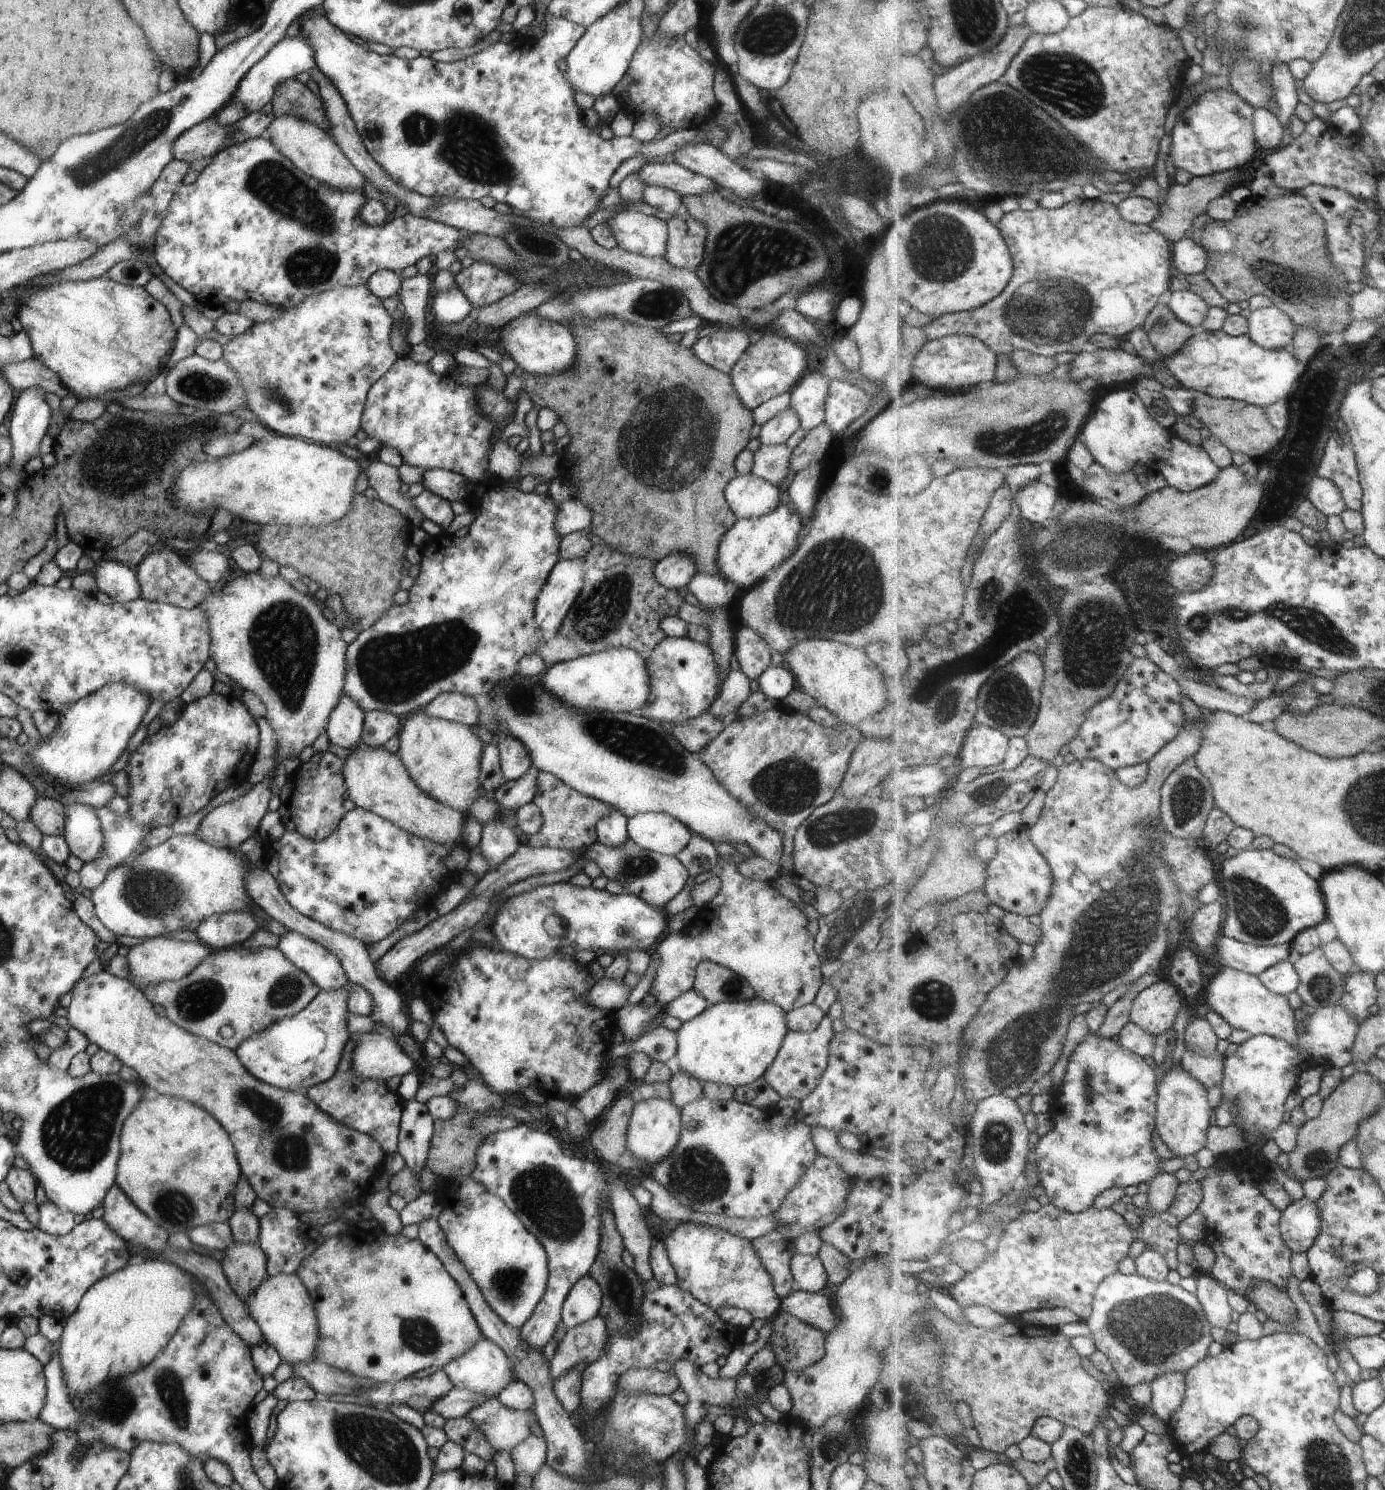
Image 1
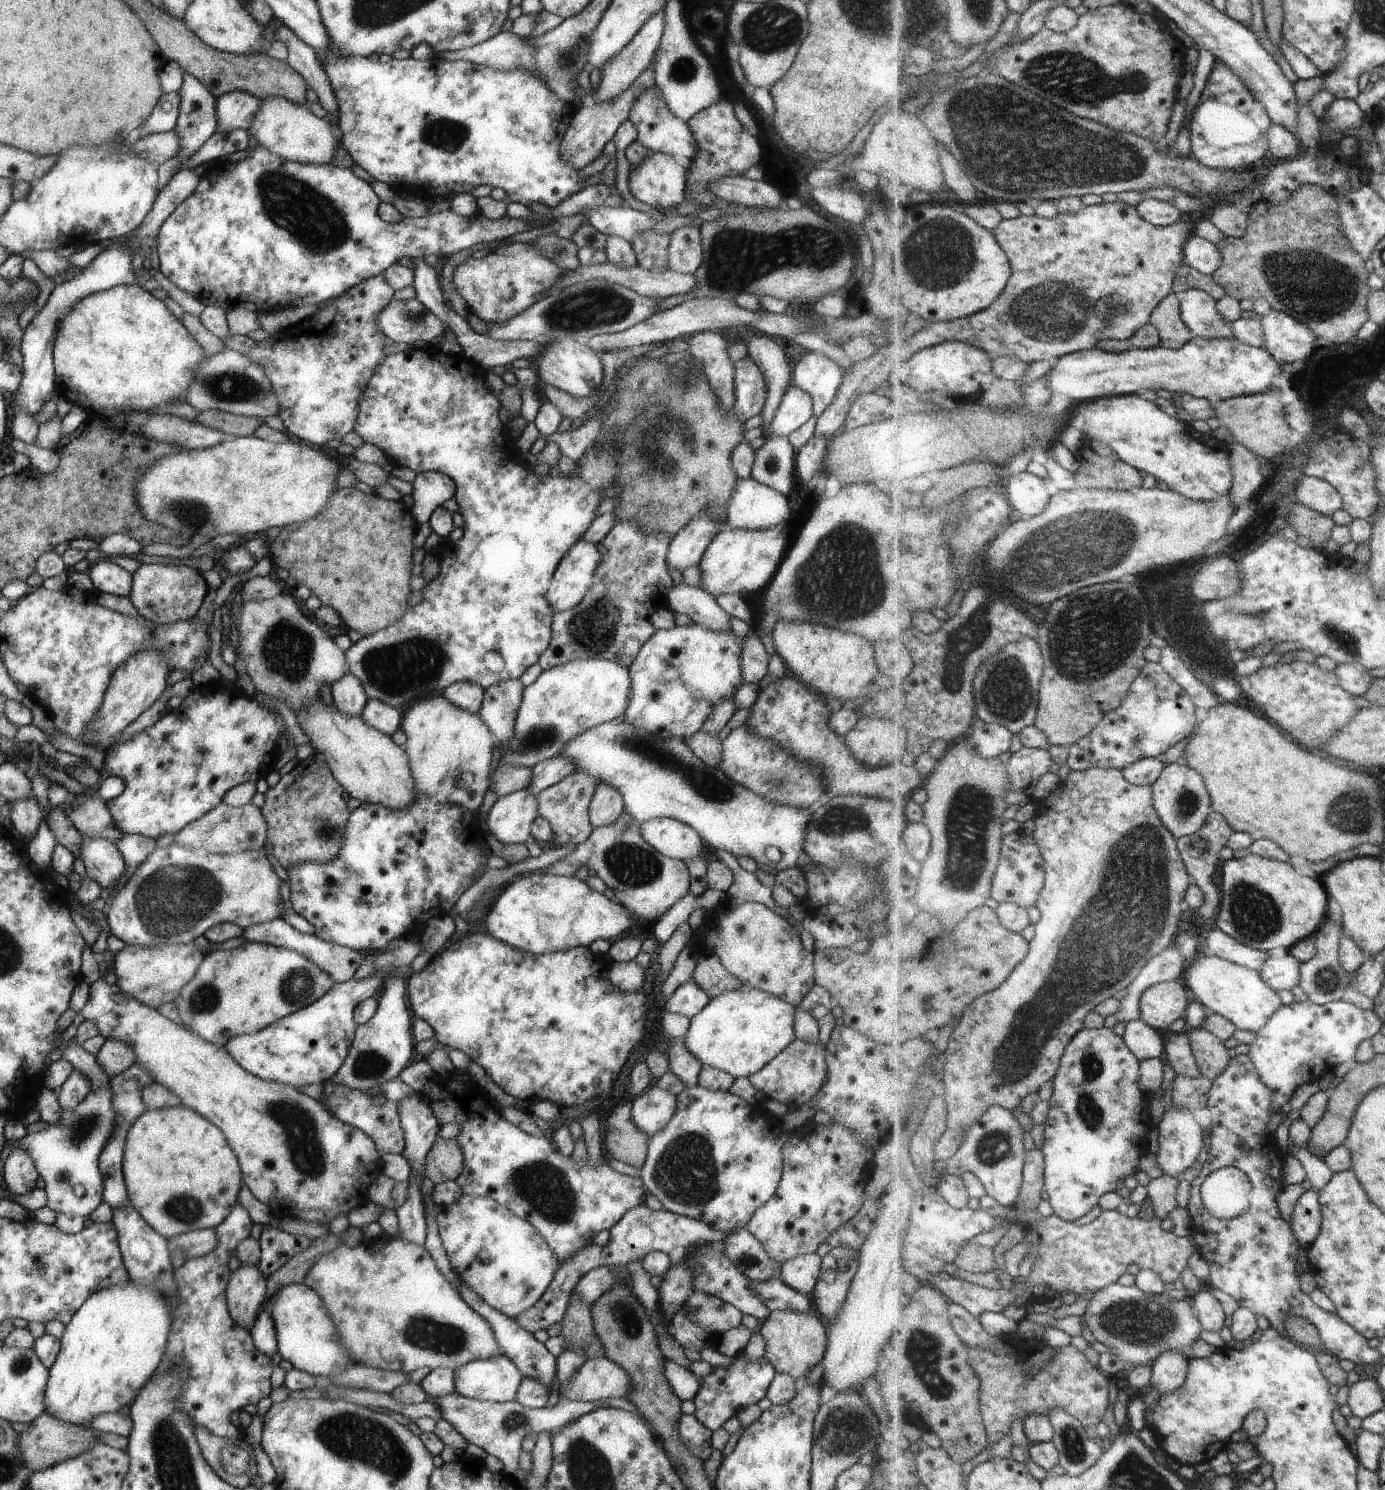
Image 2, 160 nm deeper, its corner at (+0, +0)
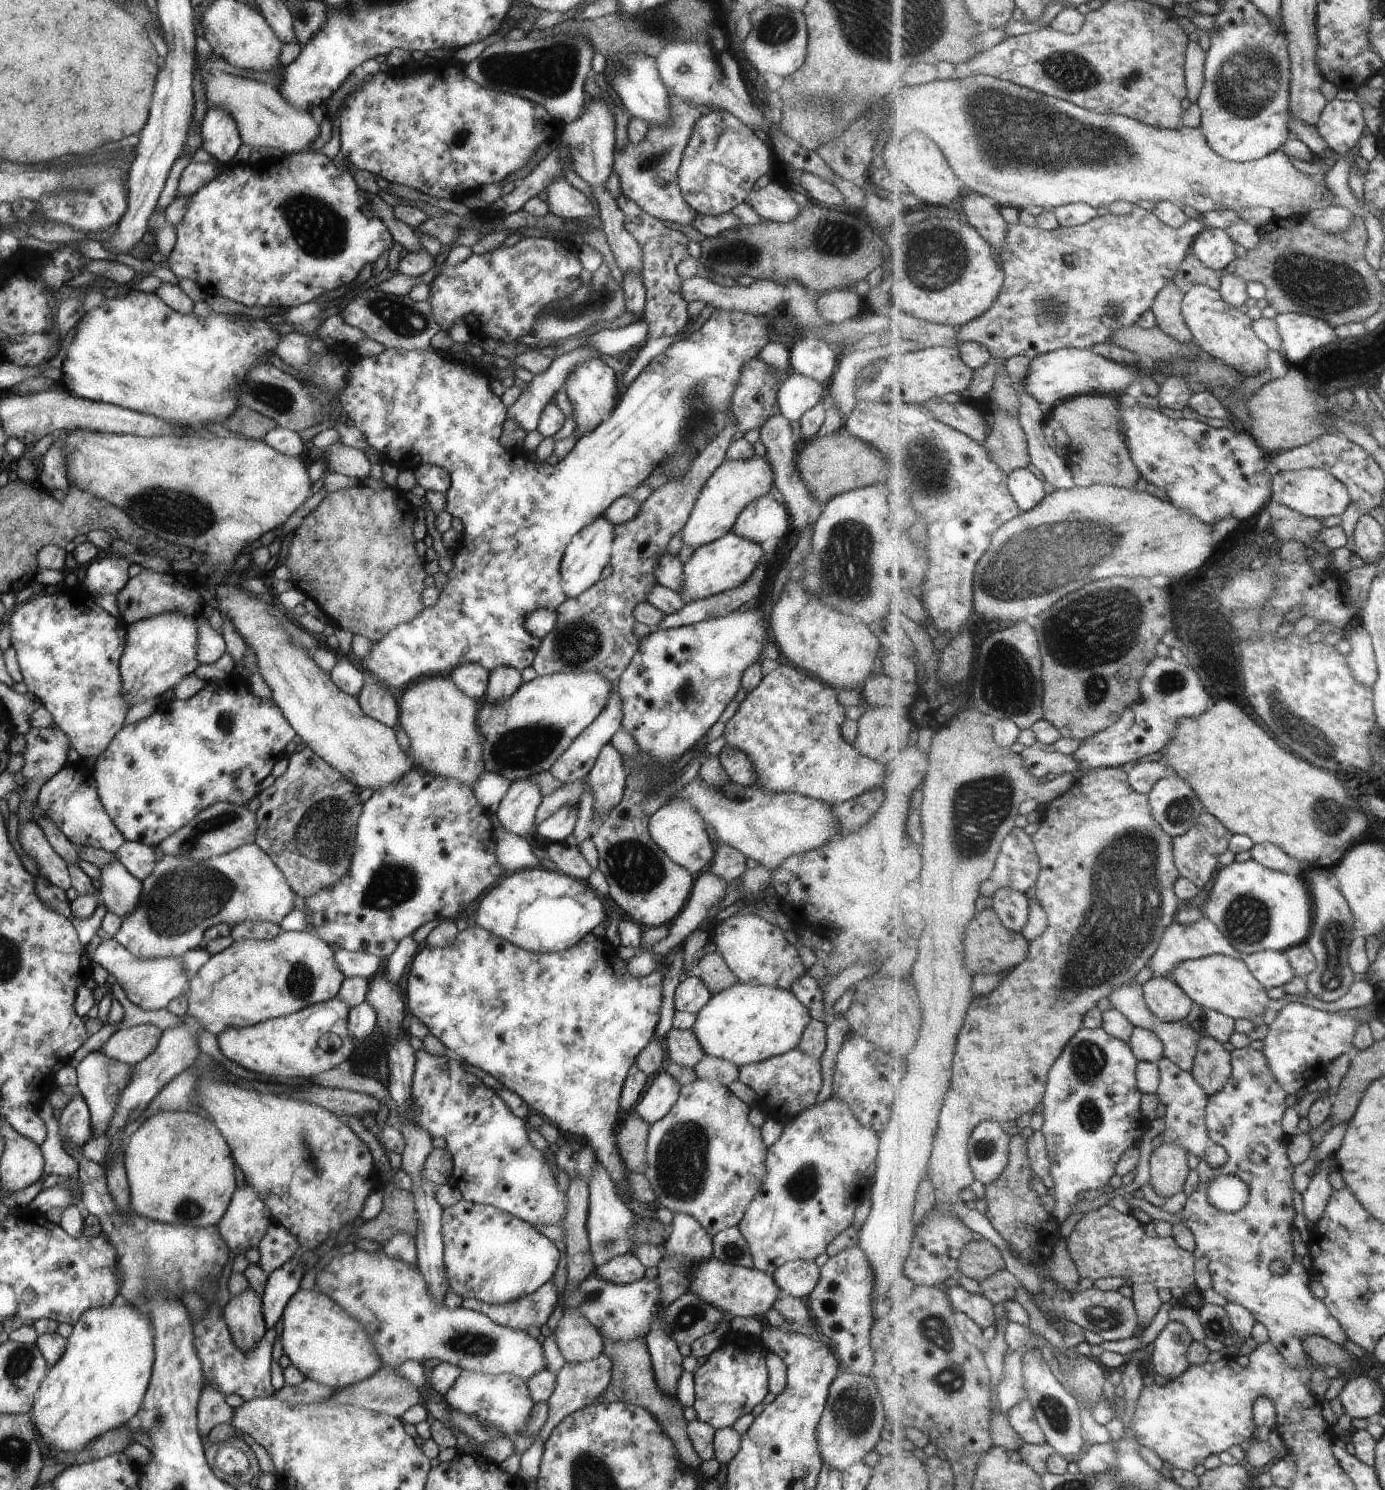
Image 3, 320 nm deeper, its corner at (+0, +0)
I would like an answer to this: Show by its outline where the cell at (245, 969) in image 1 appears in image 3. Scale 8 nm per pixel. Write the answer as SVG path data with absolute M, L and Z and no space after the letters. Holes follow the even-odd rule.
M279 931L267 940L233 941L221 952L211 955L187 982L185 1013L196 1018L204 1030L216 1035L227 1027L248 1027L329 1000L336 996L343 979L332 957L332 948L326 942L309 931Z

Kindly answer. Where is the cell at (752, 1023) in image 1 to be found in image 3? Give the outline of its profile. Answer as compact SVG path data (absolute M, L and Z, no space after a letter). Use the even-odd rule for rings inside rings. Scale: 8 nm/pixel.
M739 981L712 994L694 1015L690 1029L703 1054L721 1058L735 1066L761 1062L795 1049L810 1020L807 1010L797 1002L790 990L749 986Z

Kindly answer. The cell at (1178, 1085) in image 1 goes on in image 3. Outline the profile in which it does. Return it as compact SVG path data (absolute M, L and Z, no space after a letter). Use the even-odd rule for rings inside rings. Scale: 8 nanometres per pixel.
M1158 1144L1150 1157L1150 1180L1156 1193L1164 1199L1184 1190L1188 1174L1187 1154L1182 1146Z

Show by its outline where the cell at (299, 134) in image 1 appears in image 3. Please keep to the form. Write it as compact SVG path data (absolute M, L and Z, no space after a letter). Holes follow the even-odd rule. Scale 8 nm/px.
M200 70L199 74L207 108L223 109L235 121L242 143L254 149L259 146L271 146L284 155L302 148L309 150L309 145L318 136L318 126L310 114L299 111L285 102L277 88L239 75L225 74L219 70Z

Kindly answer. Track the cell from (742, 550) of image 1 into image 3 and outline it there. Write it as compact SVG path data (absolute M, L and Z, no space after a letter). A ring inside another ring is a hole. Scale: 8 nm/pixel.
M729 530L715 541L703 544L692 551L689 560L682 564L683 586L679 590L679 596L685 602L689 602L737 588L749 578L765 557L759 542L741 538Z

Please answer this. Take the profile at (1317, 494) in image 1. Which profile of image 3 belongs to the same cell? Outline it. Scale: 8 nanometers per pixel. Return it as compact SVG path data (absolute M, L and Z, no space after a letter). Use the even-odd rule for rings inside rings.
M1306 468L1296 471L1279 471L1273 476L1275 500L1308 517L1321 519L1340 517L1351 504L1349 489L1327 469Z

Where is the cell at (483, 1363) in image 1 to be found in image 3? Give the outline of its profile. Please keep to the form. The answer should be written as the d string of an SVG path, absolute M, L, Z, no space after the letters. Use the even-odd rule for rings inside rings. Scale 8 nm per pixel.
M462 1370L455 1382L443 1395L444 1402L457 1412L475 1415L478 1420L487 1425L494 1425L502 1431L502 1436L513 1438L526 1427L530 1420L531 1407L534 1405L526 1381L509 1373L490 1375Z

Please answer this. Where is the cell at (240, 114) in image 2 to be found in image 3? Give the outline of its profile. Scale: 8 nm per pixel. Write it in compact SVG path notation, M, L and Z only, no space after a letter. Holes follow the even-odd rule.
M207 108L200 124L200 135L202 149L226 165L232 163L231 158L242 143L235 121L223 109Z

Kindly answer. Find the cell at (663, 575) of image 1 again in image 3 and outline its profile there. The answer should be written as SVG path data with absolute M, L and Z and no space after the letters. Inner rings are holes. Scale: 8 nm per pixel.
M766 455L761 458L752 457L749 460L743 460L743 462L724 460L711 472L711 476L705 480L705 484L699 490L699 495L693 504L689 517L681 528L683 546L694 551L699 546L715 541L729 532L735 523L737 514L751 500L768 494L771 484L773 484L773 474Z

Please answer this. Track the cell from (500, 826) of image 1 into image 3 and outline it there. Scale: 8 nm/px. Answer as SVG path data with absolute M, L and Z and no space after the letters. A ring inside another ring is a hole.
M533 776L514 780L498 804L495 818L511 834L520 837L531 834L535 826L534 814L542 797L538 782Z

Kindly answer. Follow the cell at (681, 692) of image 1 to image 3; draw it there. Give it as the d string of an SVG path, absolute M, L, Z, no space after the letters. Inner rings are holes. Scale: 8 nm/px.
M751 605L745 612L732 611L719 618L665 630L653 629L643 638L616 680L622 706L620 727L633 736L638 748L649 752L661 764L683 761L684 755L717 722L734 698L745 668L759 660L768 636L766 620L758 608Z

